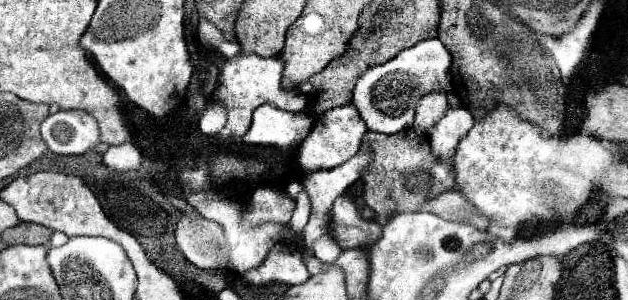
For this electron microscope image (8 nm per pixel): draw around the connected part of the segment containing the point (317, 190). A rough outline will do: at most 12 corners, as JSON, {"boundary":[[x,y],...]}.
{"boundary":[[370,154],[304,178],[310,220],[302,252],[326,234],[334,200],[360,178]]}

